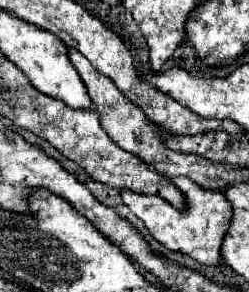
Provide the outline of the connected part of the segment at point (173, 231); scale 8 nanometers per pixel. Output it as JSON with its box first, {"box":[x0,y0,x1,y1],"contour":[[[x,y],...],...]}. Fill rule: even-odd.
{"box":[119,176,233,266],"contour":[[[185,176],[171,178],[169,182],[181,190],[181,194],[187,200],[187,208],[177,210],[159,196],[143,196],[143,194],[135,194],[131,190],[119,190],[119,192],[121,192],[123,204],[129,206],[129,210],[137,218],[143,220],[149,234],[157,242],[161,242],[163,246],[167,246],[175,252],[187,254],[187,256],[199,260],[201,264],[207,264],[207,266],[221,264],[219,262],[221,260],[221,242],[223,242],[225,232],[229,230],[229,222],[233,216],[229,200],[223,196],[223,192],[205,190],[199,184],[195,184],[191,178],[185,178]]]}

